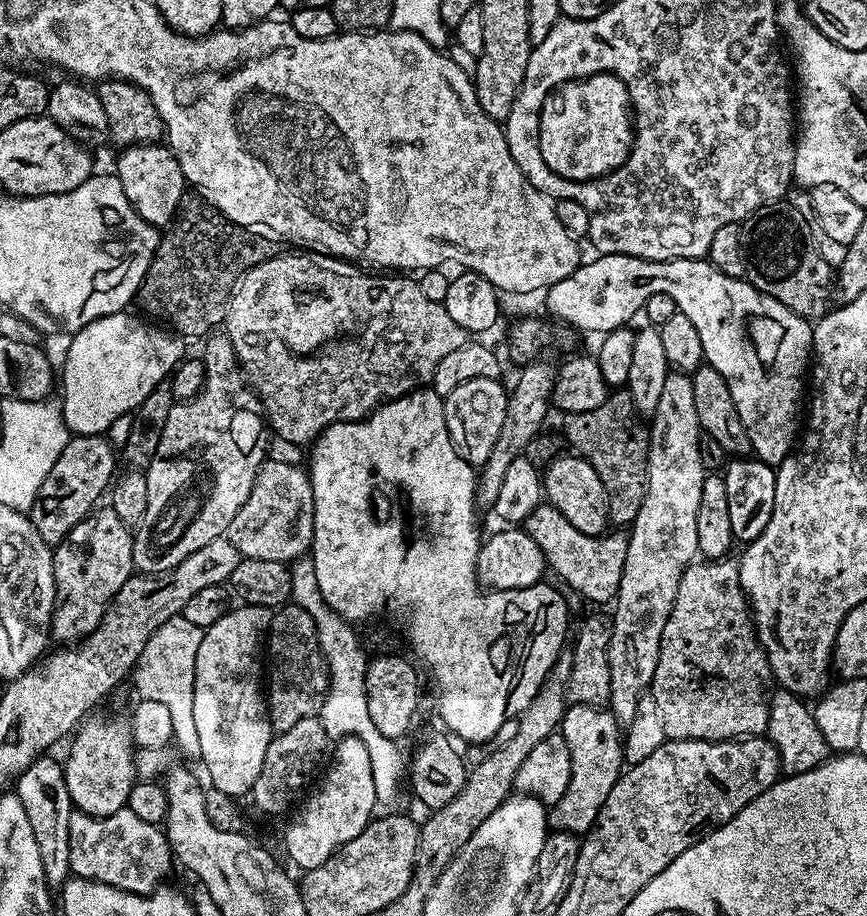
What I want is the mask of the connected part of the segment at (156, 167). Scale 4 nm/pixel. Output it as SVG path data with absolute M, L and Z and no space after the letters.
M163 143L131 144L119 153L114 174L122 182L122 190L126 190L126 198L130 198L130 206L148 224L158 230L167 229L176 217L180 199L186 195L186 181L182 174L182 166L178 166L178 158L172 149Z

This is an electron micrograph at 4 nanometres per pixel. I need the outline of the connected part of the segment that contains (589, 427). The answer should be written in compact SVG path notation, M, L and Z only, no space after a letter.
M620 390L617 392L620 392L617 396L616 393L609 395L608 400L602 402L602 406L598 406L598 410L567 413L565 420L568 421L565 422L564 428L562 427L562 432L570 445L571 451L588 460L590 466L594 466L598 478L602 478L602 486L606 490L606 498L608 499L609 521L616 526L628 526L631 525L632 519L638 514L638 510L642 510L642 502L646 494L649 433L645 429L643 432L636 425L638 416L632 407L632 399L628 397L627 391Z

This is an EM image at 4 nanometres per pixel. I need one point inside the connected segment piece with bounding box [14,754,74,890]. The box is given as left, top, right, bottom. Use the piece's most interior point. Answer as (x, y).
(41, 788)

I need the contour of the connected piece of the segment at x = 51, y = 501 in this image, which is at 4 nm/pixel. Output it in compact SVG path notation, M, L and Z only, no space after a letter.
M73 435L69 439L62 454L58 454L58 462L54 462L50 474L46 474L46 482L42 482L30 513L33 526L49 546L64 541L70 530L74 530L78 522L86 519L101 503L100 495L109 491L117 475L116 460L118 464L117 449L108 441L107 435Z

